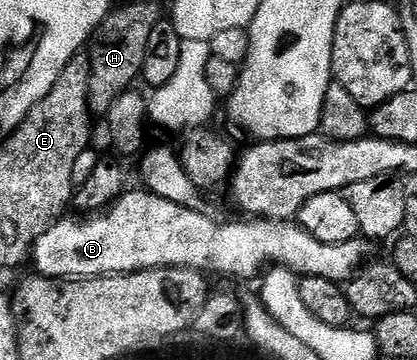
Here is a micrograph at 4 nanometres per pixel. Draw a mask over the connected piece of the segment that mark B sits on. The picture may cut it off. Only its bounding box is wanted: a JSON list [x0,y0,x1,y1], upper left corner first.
[32,188,371,284]

